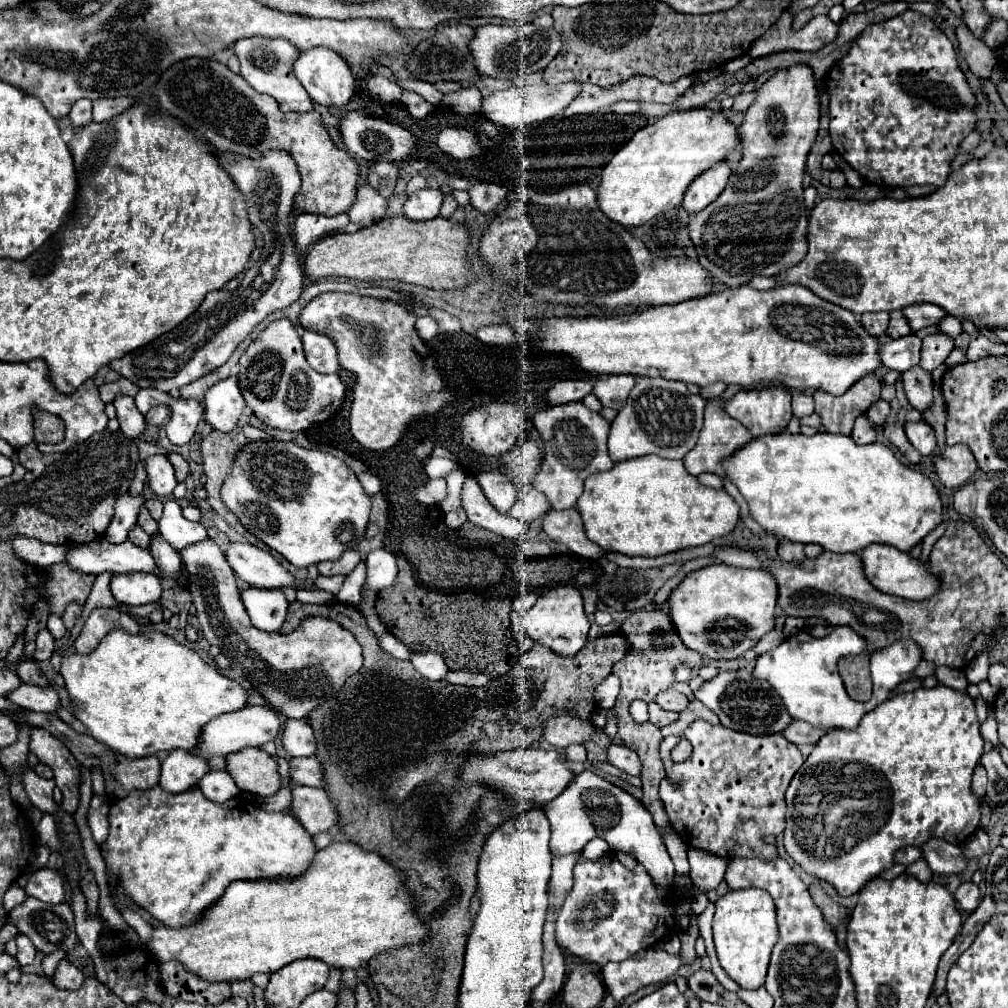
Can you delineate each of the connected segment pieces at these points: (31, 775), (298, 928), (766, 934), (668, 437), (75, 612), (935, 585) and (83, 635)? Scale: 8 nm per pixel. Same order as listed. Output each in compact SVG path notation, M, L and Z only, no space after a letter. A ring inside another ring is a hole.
M24 769L22 771L22 785L24 785L24 791L34 807L38 807L40 811L46 811L46 813L58 811L58 805L52 799L52 789L54 789L52 779L42 779L32 769Z
M332 843L320 849L306 873L298 877L274 877L258 881L232 881L210 911L202 913L194 925L178 929L166 925L152 927L152 939L148 949L152 955L164 961L180 961L190 973L204 977L210 983L234 983L248 981L256 973L274 973L284 965L314 957L338 969L358 969L364 961L392 947L418 943L426 937L426 927L414 915L412 895L404 893L404 885L398 871L388 865L378 853L362 851L354 843Z
M756 887L728 891L716 901L712 931L714 931L714 945L722 969L742 989L758 989L766 979L770 953L780 937L772 897Z
M638 377L634 389L622 411L618 411L616 419L612 421L608 433L608 453L614 463L642 457L642 455L658 455L664 459L682 459L698 441L698 433L702 429L702 413L706 401L700 395L692 395L682 381L666 381L660 377Z
M66 605L66 611L64 611L62 619L64 619L64 625L66 625L68 631L74 627L74 623L78 621L80 615L82 615L82 605Z
M872 543L862 551L862 563L866 569L868 581L890 595L910 599L910 601L924 601L940 593L942 579L930 569L928 561L912 557L910 553L900 553L900 549L886 545L886 543Z
M96 607L84 621L82 631L74 641L74 651L90 653L110 629L126 629L128 633L136 635L138 623L132 615L126 615L122 611L116 611L110 607Z

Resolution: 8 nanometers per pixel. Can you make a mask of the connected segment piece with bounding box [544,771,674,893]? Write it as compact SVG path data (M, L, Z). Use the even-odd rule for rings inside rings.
M592 771L574 775L574 781L544 807L544 813L552 829L552 855L568 855L580 851L590 839L600 837L608 841L612 851L630 853L636 861L640 861L652 875L654 883L660 885L658 889L662 893L670 893L670 887L674 887L674 863L666 851L658 827L652 821L652 815L636 797L602 779L600 775Z

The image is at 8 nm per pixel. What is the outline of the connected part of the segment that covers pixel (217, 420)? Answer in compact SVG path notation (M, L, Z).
M236 377L214 383L204 397L204 419L218 431L232 431L244 413L244 397Z

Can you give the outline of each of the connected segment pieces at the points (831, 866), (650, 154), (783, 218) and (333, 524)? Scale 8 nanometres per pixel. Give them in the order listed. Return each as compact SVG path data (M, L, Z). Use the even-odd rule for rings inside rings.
M934 687L934 689L916 689L912 693L898 693L878 705L872 713L868 713L860 725L854 731L842 731L832 729L828 731L814 747L810 757L804 761L804 765L798 769L796 777L790 781L790 787L786 791L786 829L784 829L784 849L794 859L796 865L800 865L808 875L814 875L820 881L830 883L840 897L852 897L856 895L866 881L878 877L886 869L894 865L894 853L902 847L916 845L922 847L930 837L942 837L944 841L950 841L954 845L962 845L970 839L970 835L978 829L980 821L980 805L978 797L972 791L972 773L978 765L982 753L984 753L984 739L978 731L980 721L976 717L974 701L966 693L958 693L950 687Z
M714 109L674 111L652 125L636 131L634 137L610 159L602 171L598 205L604 215L624 227L638 227L682 203L688 185L706 169L726 161L726 155L740 145L738 127Z
M792 65L792 67L786 67L786 69L778 69L758 91L758 97L754 99L754 103L748 107L746 111L746 117L740 125L740 137L742 137L742 161L740 161L740 167L734 169L726 189L722 191L722 195L710 203L706 209L702 209L700 213L692 215L690 219L690 227L688 227L688 235L698 251L698 261L700 265L720 283L728 285L728 287L738 287L746 281L750 281L752 277L756 275L776 275L778 271L786 269L786 267L792 267L796 265L798 261L802 261L802 257L806 255L806 225L808 225L808 213L806 213L806 205L804 205L804 187L802 187L802 179L804 179L804 171L806 171L806 157L810 153L810 147L818 135L818 121L820 121L820 101L818 101L818 91L816 91L816 77L814 77L814 71L812 67L808 65Z
M278 439L244 443L236 451L232 471L222 483L220 499L238 517L248 533L258 537L270 549L278 551L298 569L316 565L320 561L334 561L344 549L358 547L358 543L364 539L370 515L370 497L364 493L356 473L340 457L304 449L294 441Z

